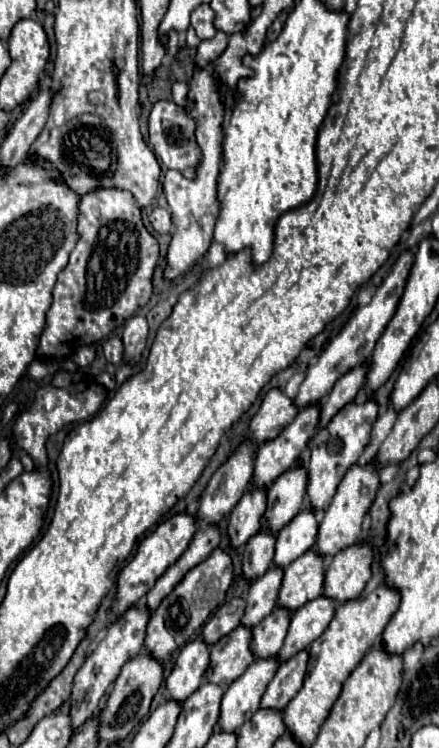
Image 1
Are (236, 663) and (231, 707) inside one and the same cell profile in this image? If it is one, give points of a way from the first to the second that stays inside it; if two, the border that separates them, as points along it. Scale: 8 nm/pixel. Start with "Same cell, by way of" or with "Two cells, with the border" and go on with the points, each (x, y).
Two cells, with the border (225, 686), (241, 677), (244, 671), (256, 659)

